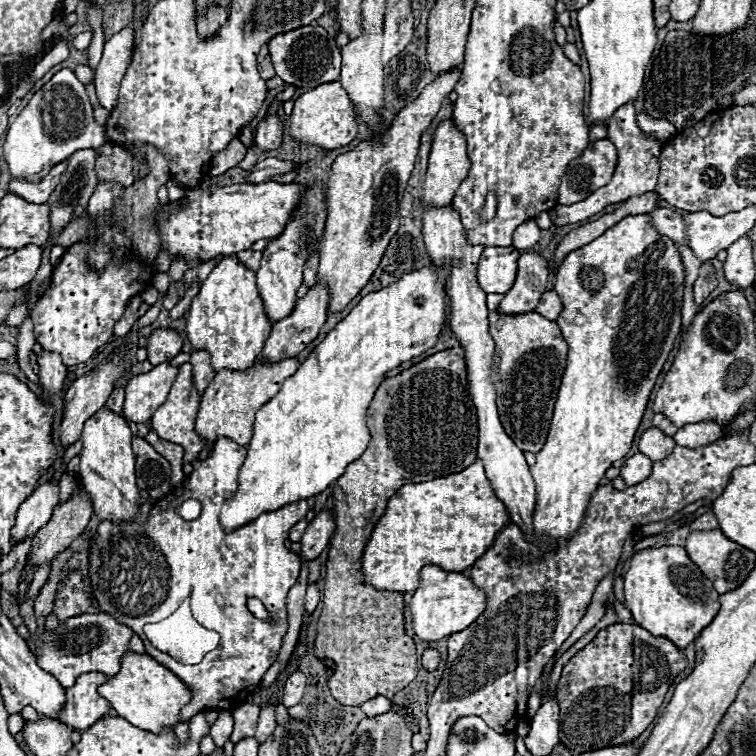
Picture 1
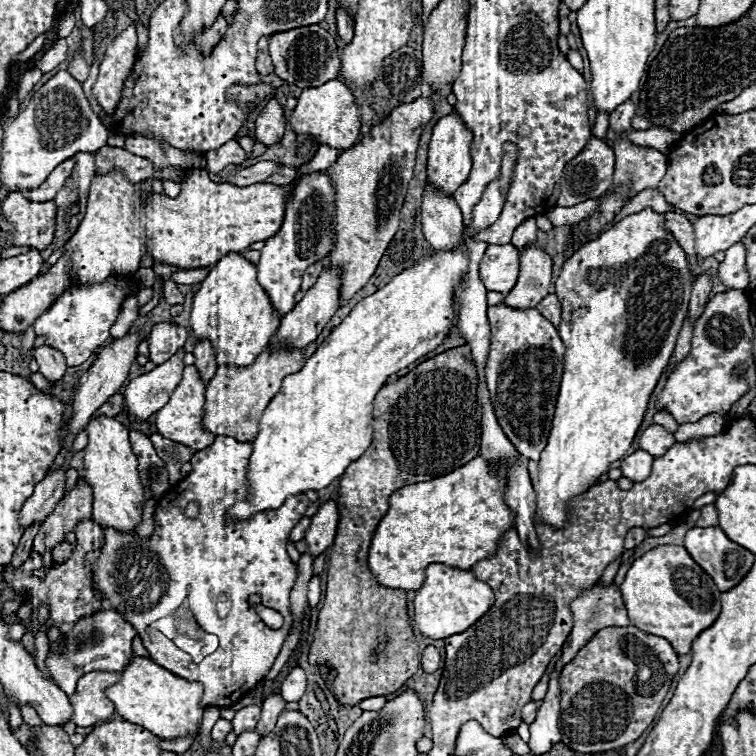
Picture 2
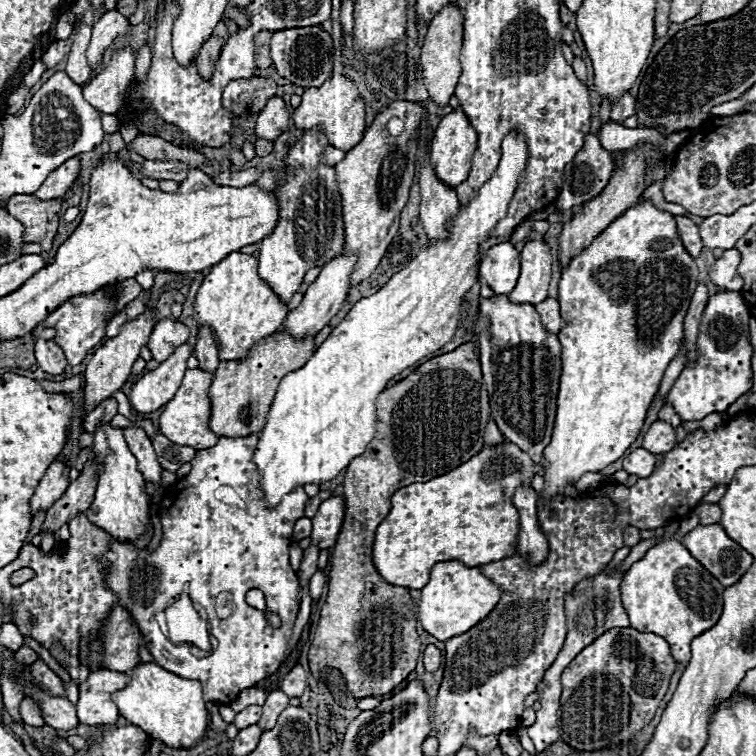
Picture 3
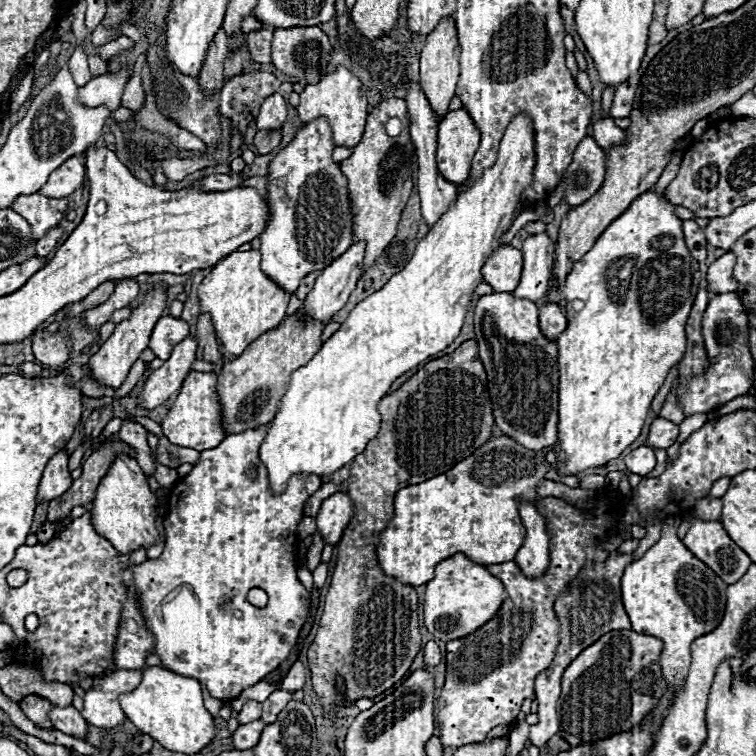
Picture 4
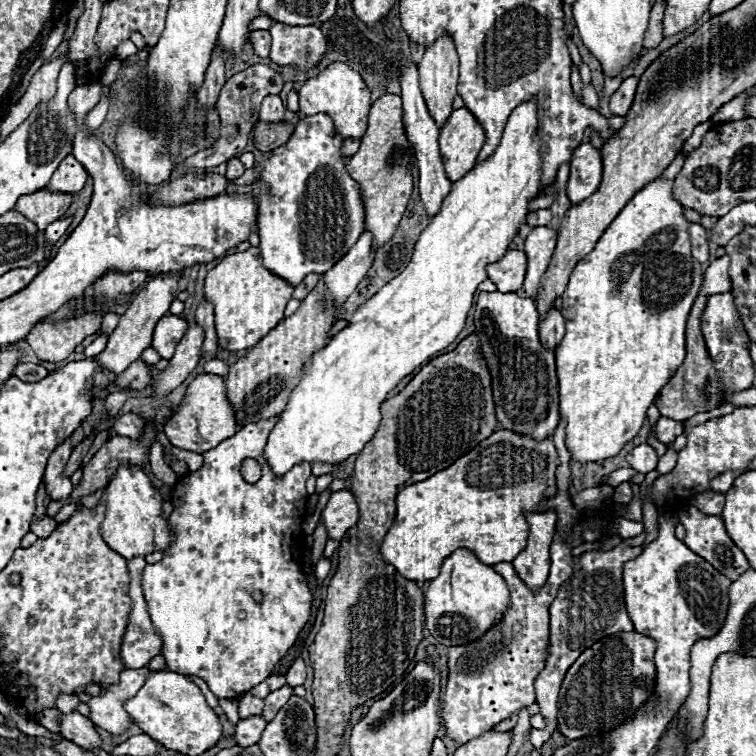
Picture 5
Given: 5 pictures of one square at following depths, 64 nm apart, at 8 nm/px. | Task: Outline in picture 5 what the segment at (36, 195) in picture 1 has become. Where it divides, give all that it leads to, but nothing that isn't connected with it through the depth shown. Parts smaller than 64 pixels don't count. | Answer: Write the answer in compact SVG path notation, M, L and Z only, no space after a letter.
M70 154L62 160L62 164L56 168L50 184L48 184L48 190L50 192L80 192L84 188L88 180L88 172L86 168Z

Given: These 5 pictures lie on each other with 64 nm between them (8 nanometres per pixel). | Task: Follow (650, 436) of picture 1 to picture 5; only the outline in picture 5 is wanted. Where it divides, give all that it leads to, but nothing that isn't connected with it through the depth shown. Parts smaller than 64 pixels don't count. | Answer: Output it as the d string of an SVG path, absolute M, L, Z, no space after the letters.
M660 416L658 424L656 424L656 436L658 436L660 442L670 444L670 442L674 442L676 436L680 436L680 434L684 434L684 424L682 424L682 422L676 422L676 420L672 420L672 418Z

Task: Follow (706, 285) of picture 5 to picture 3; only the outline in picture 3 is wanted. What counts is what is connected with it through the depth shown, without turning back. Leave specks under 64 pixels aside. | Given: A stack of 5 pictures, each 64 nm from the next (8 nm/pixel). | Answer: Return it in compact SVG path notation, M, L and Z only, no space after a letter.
M736 248L726 250L724 256L716 260L714 266L710 268L712 284L716 284L726 292L738 292L744 284L742 278L738 276L738 264L740 264L740 252L736 252Z

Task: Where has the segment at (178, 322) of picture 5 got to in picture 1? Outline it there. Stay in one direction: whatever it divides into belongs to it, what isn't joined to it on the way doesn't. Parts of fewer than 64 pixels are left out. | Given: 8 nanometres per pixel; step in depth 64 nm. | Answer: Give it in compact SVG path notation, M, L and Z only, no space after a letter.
M166 326L156 328L148 336L148 346L146 346L148 360L152 362L152 366L158 366L162 362L172 360L176 354L180 354L182 342L184 342L184 338L176 330L170 330Z

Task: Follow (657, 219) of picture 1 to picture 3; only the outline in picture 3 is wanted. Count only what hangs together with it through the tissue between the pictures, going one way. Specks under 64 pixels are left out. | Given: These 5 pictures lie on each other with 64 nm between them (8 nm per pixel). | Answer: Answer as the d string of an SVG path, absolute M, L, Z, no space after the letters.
M676 216L676 224L678 224L680 238L684 242L684 248L688 250L692 258L698 258L702 254L702 240L698 234L698 226L690 218L684 218L684 216Z

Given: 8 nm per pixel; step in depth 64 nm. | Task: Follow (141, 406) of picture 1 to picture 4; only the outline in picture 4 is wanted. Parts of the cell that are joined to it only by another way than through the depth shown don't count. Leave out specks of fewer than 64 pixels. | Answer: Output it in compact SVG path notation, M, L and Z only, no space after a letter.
M186 336L180 344L174 346L170 358L164 362L162 368L154 370L146 380L144 388L140 392L140 402L142 408L156 408L162 402L166 402L176 390L180 390L184 378L192 370L192 362L196 360L196 350L198 350L198 338L196 336Z

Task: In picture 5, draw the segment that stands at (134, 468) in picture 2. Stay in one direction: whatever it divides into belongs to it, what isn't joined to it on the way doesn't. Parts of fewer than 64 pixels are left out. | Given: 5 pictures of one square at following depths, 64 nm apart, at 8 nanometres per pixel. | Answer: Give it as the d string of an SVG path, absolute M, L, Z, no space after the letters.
M118 468L116 476L108 482L106 492L102 496L106 506L106 516L102 522L104 542L124 556L132 560L136 556L148 556L152 552L166 552L174 540L174 532L168 526L168 520L162 516L162 496L152 486L150 478L140 468Z

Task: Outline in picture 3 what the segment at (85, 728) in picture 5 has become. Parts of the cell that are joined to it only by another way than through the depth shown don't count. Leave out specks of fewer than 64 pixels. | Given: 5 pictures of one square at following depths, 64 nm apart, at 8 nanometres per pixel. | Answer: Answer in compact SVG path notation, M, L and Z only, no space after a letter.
M26 688L26 696L40 702L42 716L48 726L56 730L74 730L80 726L80 720L76 716L76 706L70 700L54 698L38 688Z

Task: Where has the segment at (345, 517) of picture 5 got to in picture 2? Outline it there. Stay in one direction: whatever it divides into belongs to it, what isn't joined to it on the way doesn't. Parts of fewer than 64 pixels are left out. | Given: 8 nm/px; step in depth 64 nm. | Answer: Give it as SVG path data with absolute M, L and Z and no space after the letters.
M328 500L326 504L320 506L320 510L312 516L312 524L306 530L306 542L308 542L308 552L312 556L322 554L336 536L338 530L338 506L334 500Z

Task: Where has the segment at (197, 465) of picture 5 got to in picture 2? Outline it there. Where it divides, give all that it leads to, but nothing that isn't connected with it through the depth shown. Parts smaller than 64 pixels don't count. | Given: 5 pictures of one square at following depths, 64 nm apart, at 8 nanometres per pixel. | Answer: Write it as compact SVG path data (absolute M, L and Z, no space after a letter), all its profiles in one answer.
M150 434L150 440L158 452L158 456L162 458L162 462L166 464L168 468L168 474L170 474L170 480L172 482L180 482L180 466L184 462L188 462L194 452L188 448L188 446L182 446L182 444L172 444L172 440L160 436L160 434Z

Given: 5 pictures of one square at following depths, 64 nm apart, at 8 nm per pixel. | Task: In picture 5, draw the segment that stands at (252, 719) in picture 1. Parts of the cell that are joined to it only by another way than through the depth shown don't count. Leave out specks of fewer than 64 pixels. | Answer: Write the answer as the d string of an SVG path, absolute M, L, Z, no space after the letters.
M244 692L238 700L238 712L240 712L240 718L248 718L248 716L256 716L260 714L264 708L264 700L250 694L250 692Z

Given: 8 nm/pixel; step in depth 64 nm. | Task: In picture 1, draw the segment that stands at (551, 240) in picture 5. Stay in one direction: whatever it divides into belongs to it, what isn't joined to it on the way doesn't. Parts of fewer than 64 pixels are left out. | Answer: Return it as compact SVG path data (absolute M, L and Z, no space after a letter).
M526 252L518 260L518 276L514 286L506 292L498 310L506 314L524 314L532 312L540 302L540 296L546 292L550 278L548 260L538 252Z

